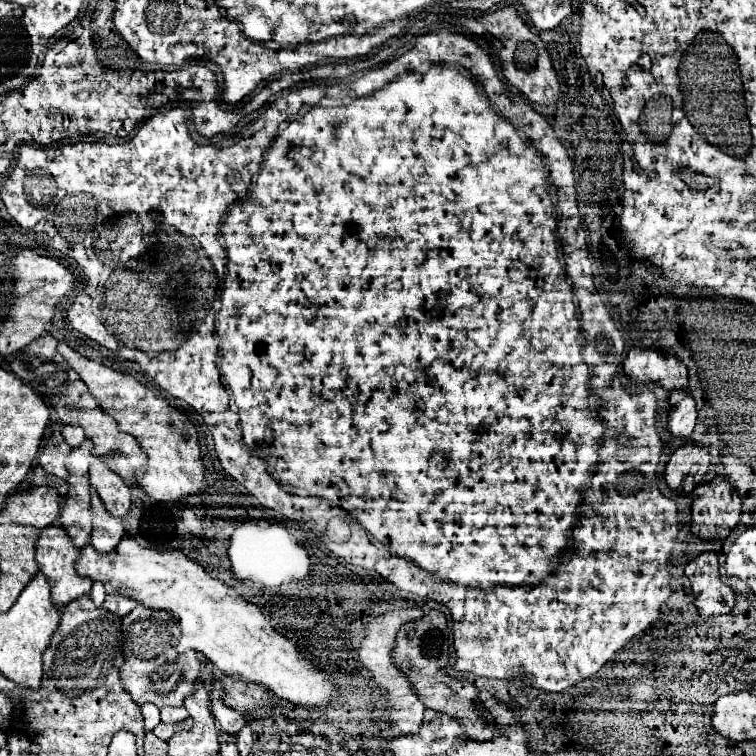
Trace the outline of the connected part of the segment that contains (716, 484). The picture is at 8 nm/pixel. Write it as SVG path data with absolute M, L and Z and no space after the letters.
M715 478L693 490L691 532L701 540L725 540L739 524L741 498L727 478Z

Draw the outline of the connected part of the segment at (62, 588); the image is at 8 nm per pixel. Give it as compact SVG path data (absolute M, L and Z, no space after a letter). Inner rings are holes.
M59 526L43 528L37 542L35 542L35 560L39 566L39 572L47 578L51 586L51 602L61 610L65 604L69 604L73 598L79 598L83 594L89 594L93 582L89 578L83 578L75 570L75 560L79 558L79 550L73 546L69 534Z

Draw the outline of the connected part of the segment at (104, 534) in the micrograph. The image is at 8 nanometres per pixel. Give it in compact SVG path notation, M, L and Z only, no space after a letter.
M91 490L91 514L93 514L93 530L91 530L89 542L95 546L97 552L113 550L117 546L117 542L125 536L123 520L113 518L105 510L105 506L95 490Z

